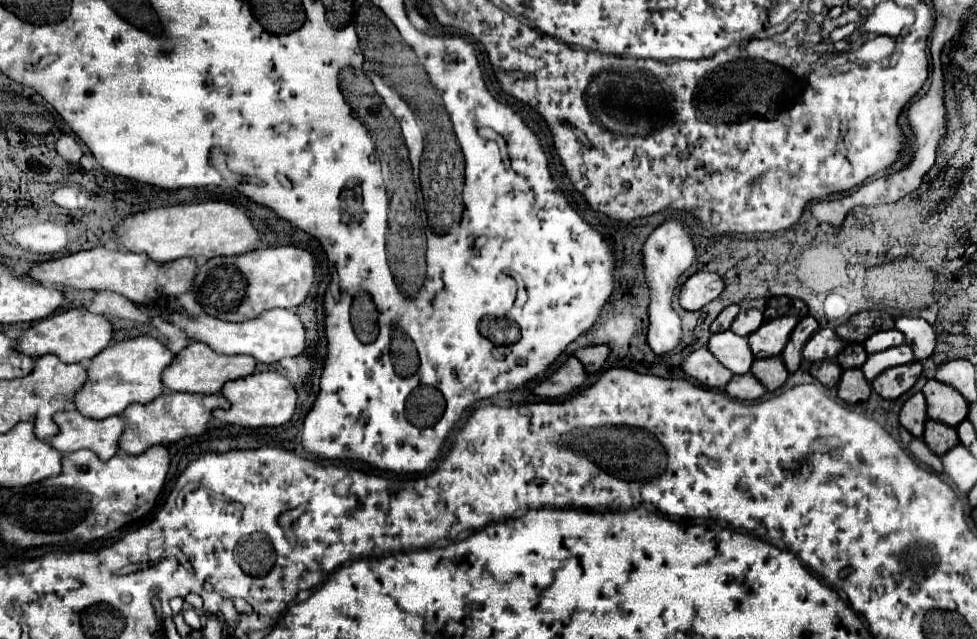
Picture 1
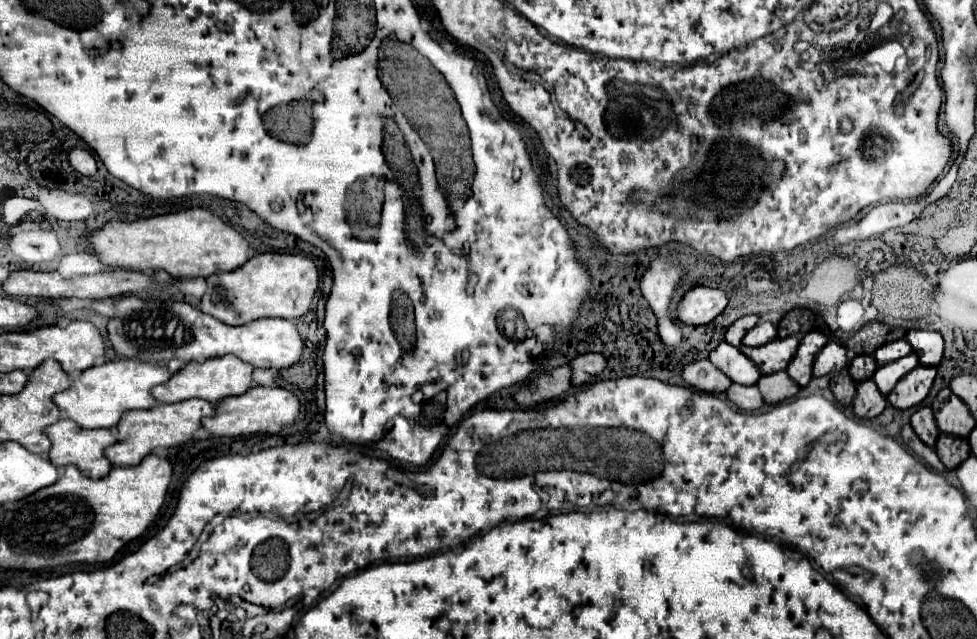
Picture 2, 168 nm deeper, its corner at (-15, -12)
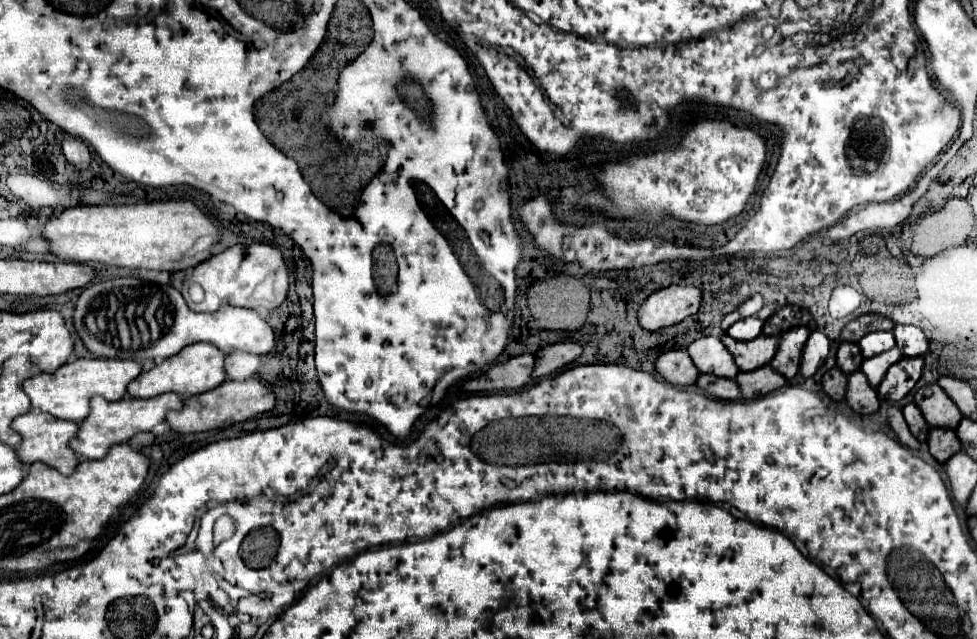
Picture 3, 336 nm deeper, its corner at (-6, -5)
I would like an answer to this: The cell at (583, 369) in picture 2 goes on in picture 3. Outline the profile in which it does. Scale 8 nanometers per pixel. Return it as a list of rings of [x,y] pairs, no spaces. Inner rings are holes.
[[[554,343],[550,347],[544,347],[536,353],[536,365],[532,371],[532,377],[546,377],[568,365],[580,355],[580,345],[576,343]]]

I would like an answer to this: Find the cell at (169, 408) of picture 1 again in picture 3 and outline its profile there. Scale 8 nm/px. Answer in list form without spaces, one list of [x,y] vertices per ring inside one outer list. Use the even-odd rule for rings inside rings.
[[[162,393],[150,399],[128,399],[126,397],[120,401],[106,401],[102,397],[94,397],[90,401],[90,413],[80,423],[80,429],[76,437],[70,441],[70,447],[80,459],[102,459],[106,457],[106,449],[110,449],[110,445],[126,443],[136,433],[150,431],[154,425],[164,423],[164,417],[168,411],[180,409],[180,407],[182,407],[182,399],[174,393]]]

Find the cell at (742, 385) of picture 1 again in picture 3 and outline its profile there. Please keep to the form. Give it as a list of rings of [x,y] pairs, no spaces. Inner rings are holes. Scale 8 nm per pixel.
[[[698,375],[696,379],[696,387],[700,387],[702,391],[710,393],[716,399],[738,399],[740,391],[734,379],[728,377],[710,377],[710,375]]]

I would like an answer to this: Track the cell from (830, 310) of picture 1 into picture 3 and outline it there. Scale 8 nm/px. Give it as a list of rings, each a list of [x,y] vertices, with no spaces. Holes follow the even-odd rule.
[[[836,287],[830,297],[830,315],[834,319],[848,317],[860,305],[862,297],[854,287]]]

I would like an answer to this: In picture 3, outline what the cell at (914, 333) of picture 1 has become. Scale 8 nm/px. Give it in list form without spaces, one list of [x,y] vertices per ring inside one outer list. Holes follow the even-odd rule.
[[[896,325],[892,333],[896,339],[896,347],[904,357],[920,357],[926,353],[928,341],[922,329],[914,325]]]

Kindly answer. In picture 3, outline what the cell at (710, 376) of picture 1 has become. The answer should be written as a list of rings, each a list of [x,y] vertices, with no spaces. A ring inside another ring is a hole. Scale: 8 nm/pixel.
[[[668,351],[656,359],[656,371],[672,385],[694,385],[698,377],[698,369],[690,361],[686,351]]]

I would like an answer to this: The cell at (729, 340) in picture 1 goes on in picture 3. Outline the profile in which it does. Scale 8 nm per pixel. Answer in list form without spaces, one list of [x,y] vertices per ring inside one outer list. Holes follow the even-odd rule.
[[[700,337],[688,345],[688,355],[700,373],[736,377],[738,367],[718,337]]]

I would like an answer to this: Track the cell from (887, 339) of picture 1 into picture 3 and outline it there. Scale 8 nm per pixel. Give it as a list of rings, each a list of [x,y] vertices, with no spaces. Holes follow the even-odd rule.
[[[876,331],[876,333],[864,335],[858,345],[860,345],[860,351],[864,357],[874,357],[878,353],[892,349],[896,345],[896,341],[894,341],[890,331]]]

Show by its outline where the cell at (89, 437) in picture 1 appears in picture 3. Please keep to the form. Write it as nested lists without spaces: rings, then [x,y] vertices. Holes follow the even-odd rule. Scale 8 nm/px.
[[[28,411],[26,415],[20,415],[12,421],[10,425],[20,437],[22,437],[22,443],[20,447],[16,447],[16,453],[18,453],[18,459],[22,463],[46,463],[50,465],[52,469],[60,471],[62,475],[66,473],[72,473],[74,471],[74,465],[78,463],[74,451],[68,447],[68,441],[74,437],[76,433],[76,423],[70,423],[70,421],[62,421],[62,419],[54,419],[50,417],[48,413],[42,413],[42,411]]]

